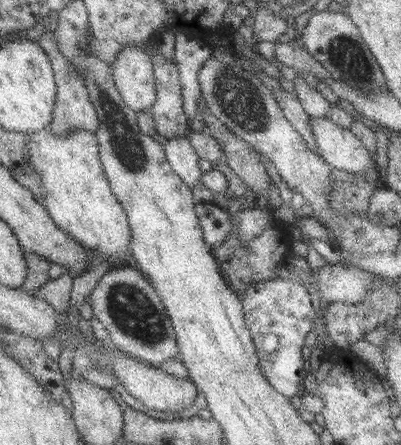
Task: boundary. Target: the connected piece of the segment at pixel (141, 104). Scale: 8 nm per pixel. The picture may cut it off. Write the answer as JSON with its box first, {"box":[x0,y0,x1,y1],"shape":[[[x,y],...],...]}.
{"box":[111,45,156,112],"shape":[[[140,45],[122,49],[111,65],[116,89],[134,112],[156,104],[156,79],[151,56]]]}

